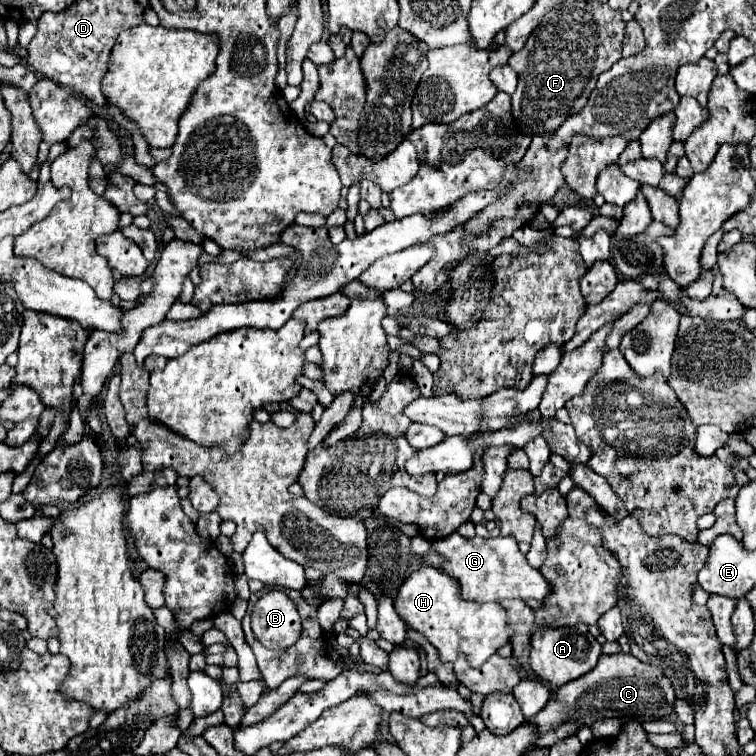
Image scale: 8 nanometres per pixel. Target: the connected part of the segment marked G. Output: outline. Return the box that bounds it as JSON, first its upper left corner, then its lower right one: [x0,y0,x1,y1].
[432,532,552,602]

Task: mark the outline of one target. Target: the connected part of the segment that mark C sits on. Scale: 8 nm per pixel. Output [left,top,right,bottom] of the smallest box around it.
[530,654,674,748]

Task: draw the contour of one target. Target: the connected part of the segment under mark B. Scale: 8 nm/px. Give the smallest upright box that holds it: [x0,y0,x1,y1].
[252,592,302,650]

